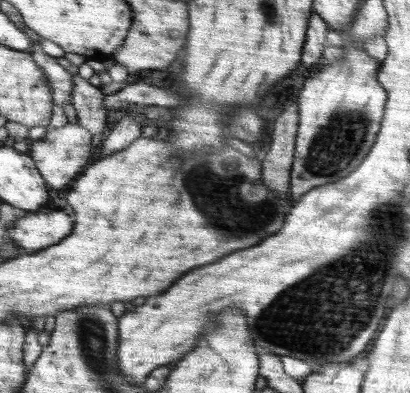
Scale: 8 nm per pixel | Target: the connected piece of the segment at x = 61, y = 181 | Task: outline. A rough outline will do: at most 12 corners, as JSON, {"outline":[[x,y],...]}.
{"outline":[[78,123],[49,130],[29,152],[52,188],[72,183],[95,159]]}

